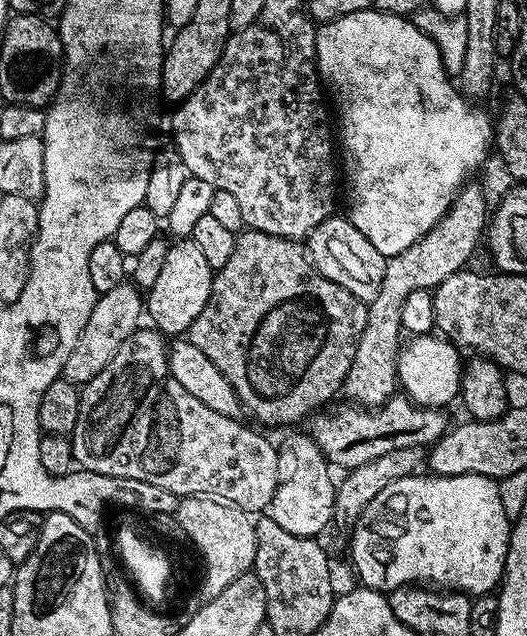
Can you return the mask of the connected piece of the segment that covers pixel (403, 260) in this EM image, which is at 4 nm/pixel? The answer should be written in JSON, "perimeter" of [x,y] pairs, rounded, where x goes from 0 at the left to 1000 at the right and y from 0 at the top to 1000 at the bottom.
{"perimeter":[[[892,285],[863,307],[852,329],[827,347],[827,354],[789,385],[774,385],[767,398],[751,398],[732,409],[729,442],[721,442],[721,461],[698,472],[691,524],[683,524],[683,542],[676,542],[676,561],[649,601],[649,615],[666,635],[696,643],[725,638],[757,613],[755,553],[767,539],[767,522],[759,505],[759,486],[774,461],[789,454],[822,459],[824,453],[858,436],[858,429],[879,425],[899,398],[907,379],[917,377],[926,357],[926,325],[915,294]]]}

